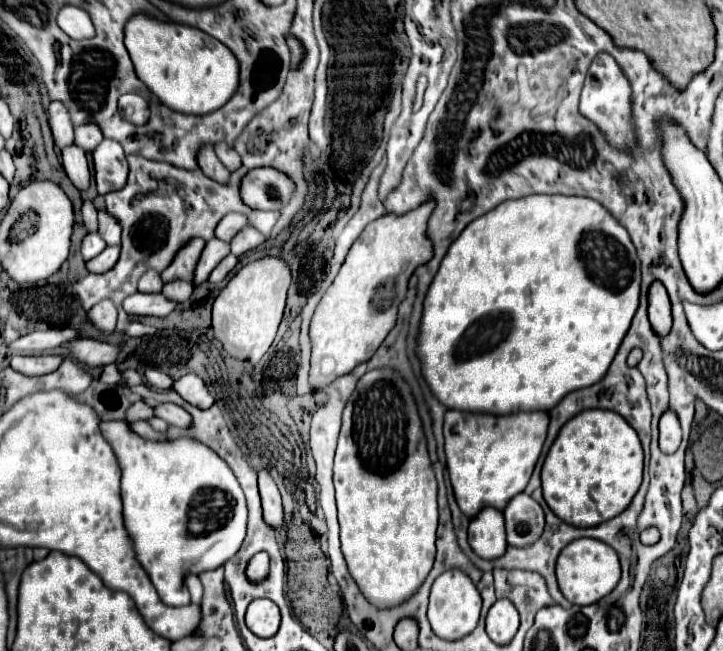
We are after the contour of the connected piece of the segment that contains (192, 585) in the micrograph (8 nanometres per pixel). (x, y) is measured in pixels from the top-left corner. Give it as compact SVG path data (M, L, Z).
M189 574L189 576L185 578L185 584L187 584L189 592L191 592L191 602L195 602L195 604L201 604L201 594L203 594L203 586L201 586L199 578L197 578L195 574Z

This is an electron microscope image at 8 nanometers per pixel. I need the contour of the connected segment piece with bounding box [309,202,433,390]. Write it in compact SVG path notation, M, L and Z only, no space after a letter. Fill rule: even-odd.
M427 202L403 216L385 214L371 222L351 246L337 278L323 294L311 320L309 338L313 350L309 384L313 390L327 386L335 378L349 374L357 364L367 362L395 326L397 306L405 298L413 270L433 256L431 242L425 236L431 210L433 202Z

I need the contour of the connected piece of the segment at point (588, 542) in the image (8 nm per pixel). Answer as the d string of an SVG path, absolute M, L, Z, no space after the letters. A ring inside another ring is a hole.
M579 538L569 542L559 558L557 558L557 582L559 582L559 590L563 592L563 596L571 602L571 604L595 604L597 600L601 600L603 596L607 596L615 584L619 582L621 576L621 566L619 566L619 558L617 552L601 542L601 540L593 540L593 538Z

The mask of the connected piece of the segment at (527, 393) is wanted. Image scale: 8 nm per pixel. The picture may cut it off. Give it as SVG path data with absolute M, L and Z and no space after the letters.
M545 194L505 200L459 234L429 286L415 348L421 374L447 410L547 412L565 394L605 376L639 306L639 288L635 246L627 230L599 202Z

